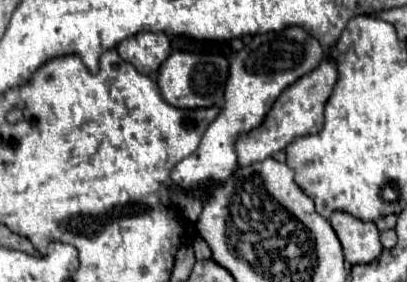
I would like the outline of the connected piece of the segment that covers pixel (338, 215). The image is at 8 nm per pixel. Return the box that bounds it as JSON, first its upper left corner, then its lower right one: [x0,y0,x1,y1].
[330,211,380,263]

